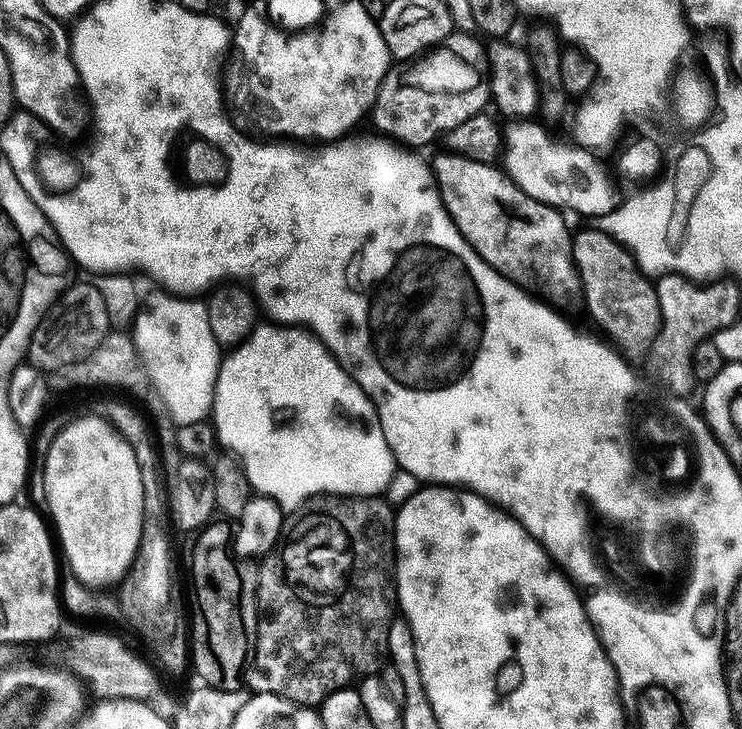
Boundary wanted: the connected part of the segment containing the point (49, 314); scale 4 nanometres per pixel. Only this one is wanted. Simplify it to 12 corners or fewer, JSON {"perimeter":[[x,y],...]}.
{"perimeter":[[94,284],[65,288],[28,343],[47,374],[110,331]]}

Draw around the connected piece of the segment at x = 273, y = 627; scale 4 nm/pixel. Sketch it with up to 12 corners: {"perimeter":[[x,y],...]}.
{"perimeter":[[319,495],[256,578],[243,683],[319,706],[375,676],[396,513]]}

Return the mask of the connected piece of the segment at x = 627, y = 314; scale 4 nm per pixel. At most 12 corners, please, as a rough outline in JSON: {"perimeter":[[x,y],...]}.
{"perimeter":[[595,226],[573,235],[582,304],[625,360],[660,329],[655,283]]}

